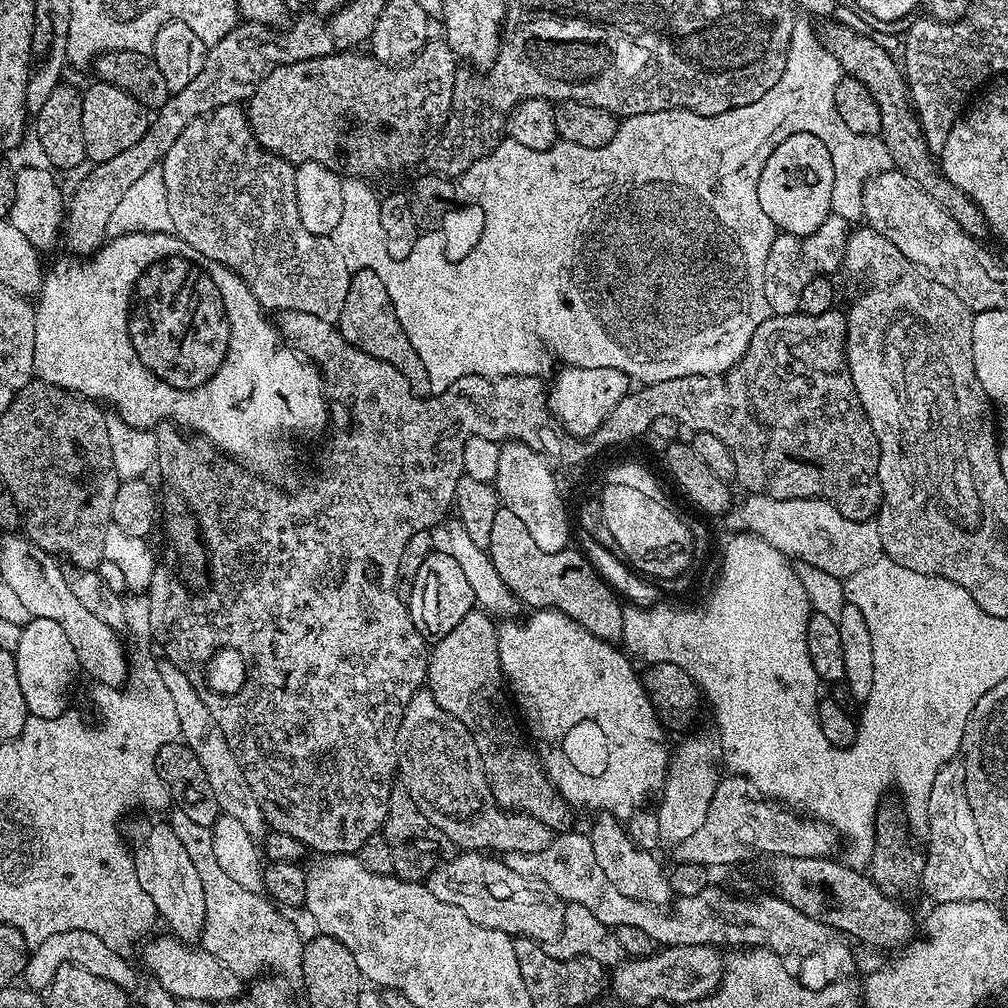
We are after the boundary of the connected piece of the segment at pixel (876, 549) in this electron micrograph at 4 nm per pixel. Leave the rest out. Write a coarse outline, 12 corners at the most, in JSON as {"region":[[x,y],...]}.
{"region":[[755,494],[743,531],[843,578],[881,555],[875,523]]}

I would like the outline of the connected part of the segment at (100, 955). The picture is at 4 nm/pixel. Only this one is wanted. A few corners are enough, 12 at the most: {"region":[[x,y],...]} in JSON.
{"region":[[86,930],[54,934],[31,949],[22,973],[44,990],[58,966],[79,964],[132,990],[129,957]]}

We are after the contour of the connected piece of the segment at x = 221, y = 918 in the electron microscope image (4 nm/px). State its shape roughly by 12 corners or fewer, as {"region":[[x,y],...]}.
{"region":[[204,860],[204,951],[241,978],[299,977],[304,944]]}

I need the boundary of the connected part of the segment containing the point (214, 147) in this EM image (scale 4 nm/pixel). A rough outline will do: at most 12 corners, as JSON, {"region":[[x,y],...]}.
{"region":[[239,103],[164,155],[172,232],[261,308],[339,321],[352,281]]}

